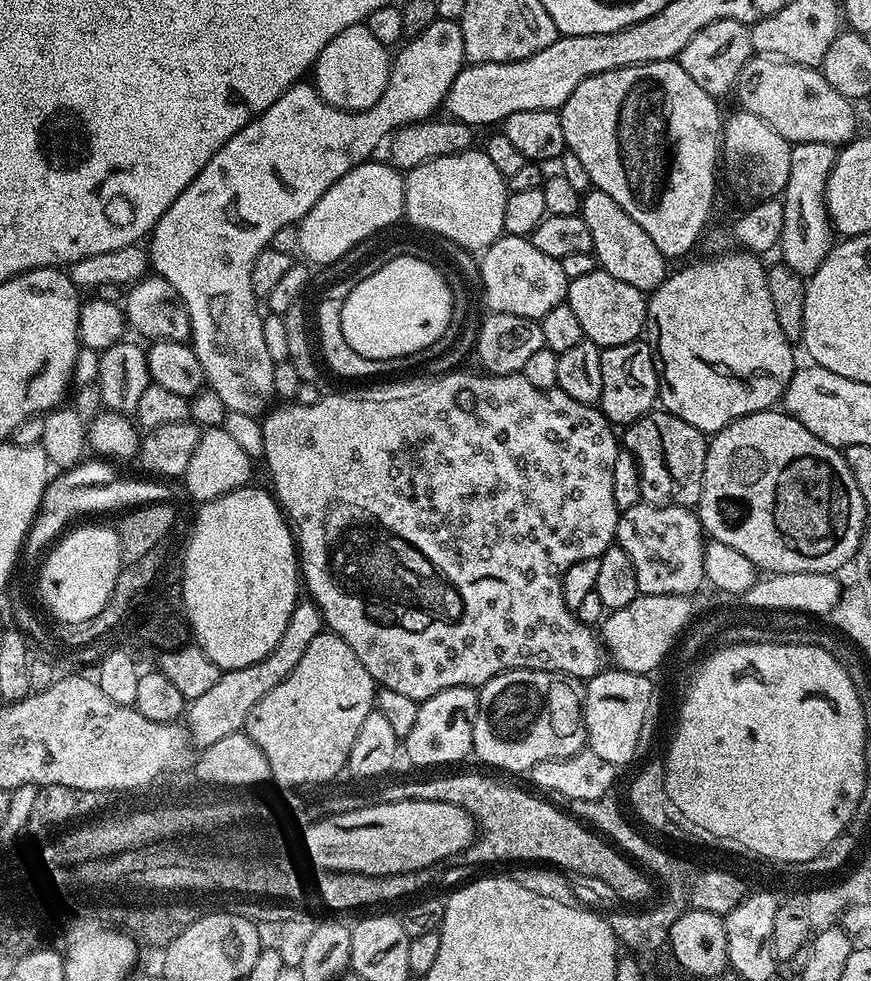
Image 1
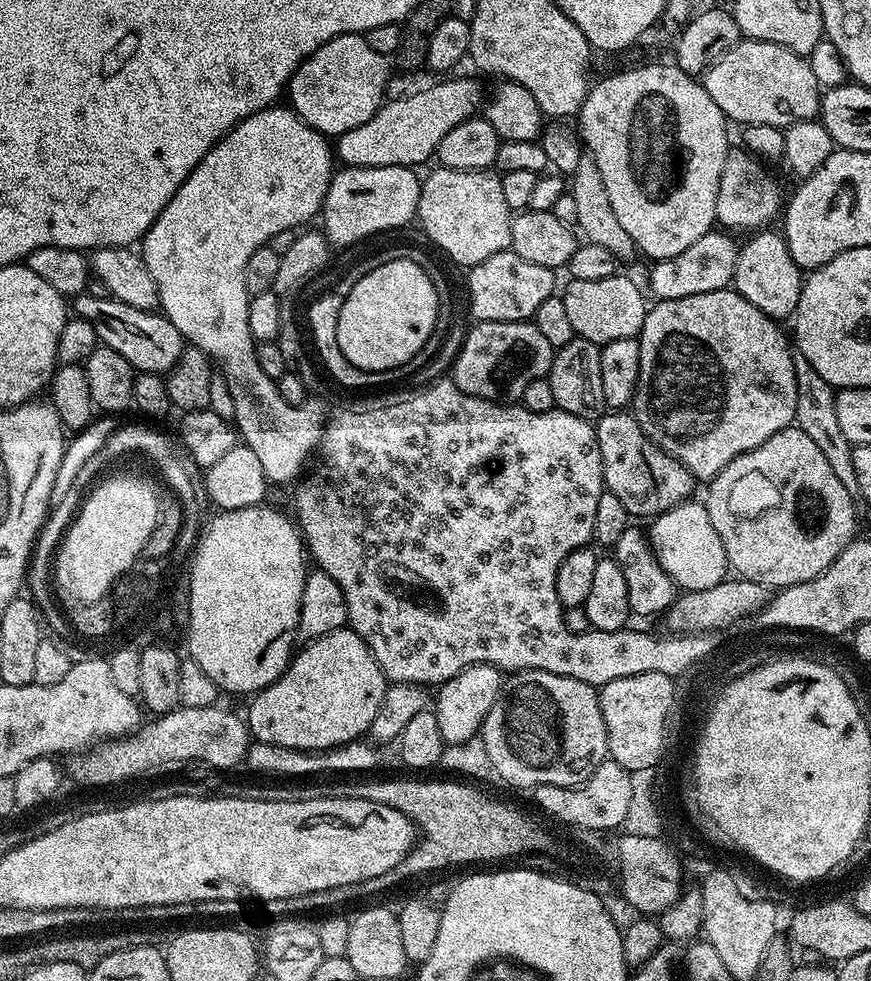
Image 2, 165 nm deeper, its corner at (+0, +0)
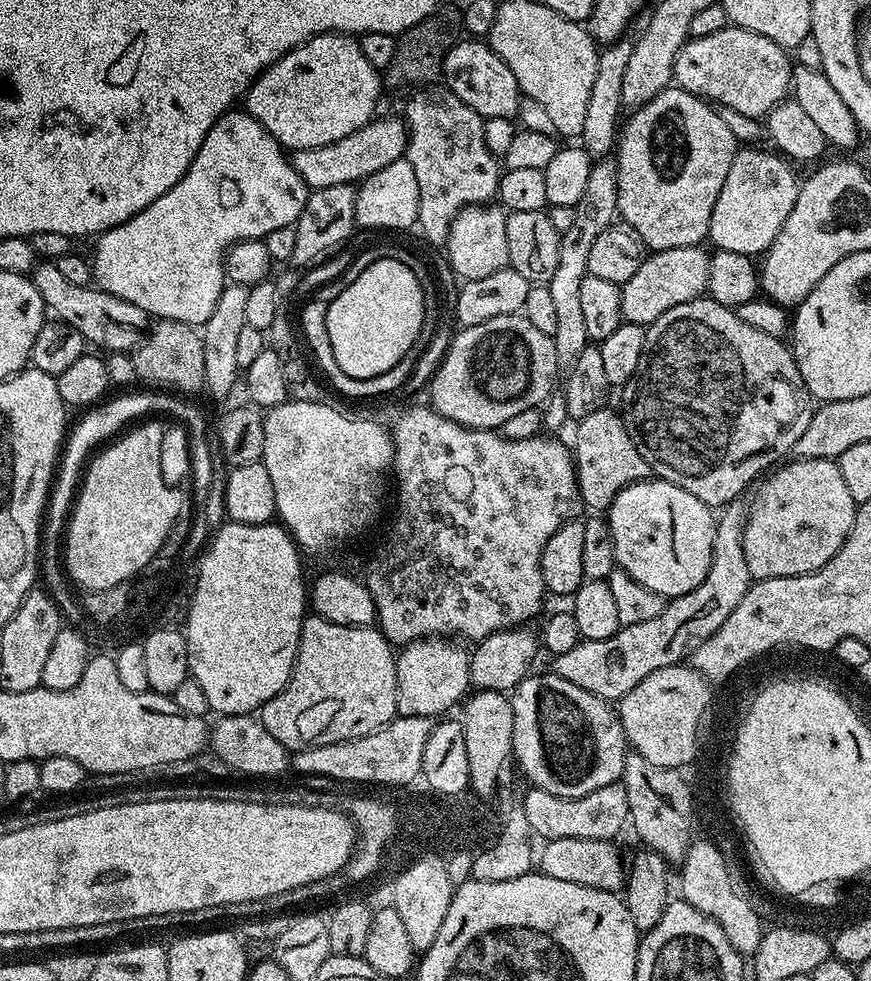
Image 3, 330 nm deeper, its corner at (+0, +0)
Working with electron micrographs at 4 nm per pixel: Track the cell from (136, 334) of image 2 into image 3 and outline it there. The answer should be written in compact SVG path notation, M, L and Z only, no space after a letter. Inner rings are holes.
M55 262L37 263L30 273L30 279L38 294L42 294L45 309L55 319L74 326L74 330L83 334L89 345L97 344L98 347L104 348L100 350L105 353L131 353L144 340L150 327L150 317L141 308L134 306L134 302L126 302L114 294L100 291L95 286L70 286L66 277L58 274Z

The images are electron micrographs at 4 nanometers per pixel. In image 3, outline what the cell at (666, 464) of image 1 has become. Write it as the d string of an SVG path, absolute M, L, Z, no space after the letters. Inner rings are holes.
M605 406L594 410L594 414L586 414L575 425L576 444L574 443L574 459L576 462L576 481L580 487L580 502L585 509L596 514L607 513L616 495L636 484L639 480L649 479L653 475L651 466L638 454L638 446L634 446L634 438L624 425L624 418L619 411Z

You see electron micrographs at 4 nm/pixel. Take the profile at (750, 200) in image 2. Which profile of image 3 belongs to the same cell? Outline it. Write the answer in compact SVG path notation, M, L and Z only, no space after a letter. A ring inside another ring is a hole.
M744 146L739 149L730 162L730 174L726 174L726 182L722 182L722 190L718 194L718 202L714 202L714 214L710 214L710 226L707 239L713 240L715 247L722 251L733 251L751 258L759 257L767 252L774 242L778 230L782 230L782 222L794 210L794 202L798 191L798 179L791 172L789 161L775 151L763 152L760 146Z

